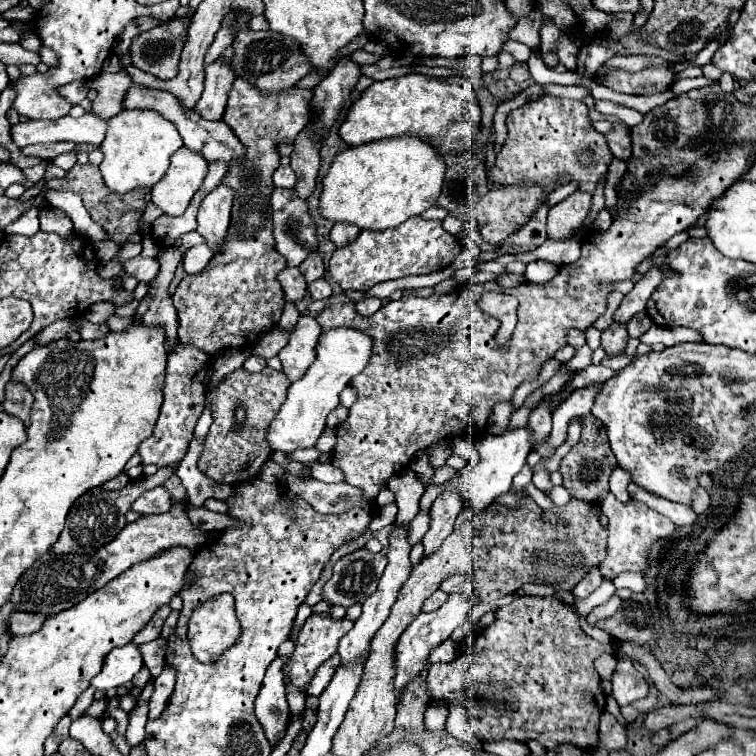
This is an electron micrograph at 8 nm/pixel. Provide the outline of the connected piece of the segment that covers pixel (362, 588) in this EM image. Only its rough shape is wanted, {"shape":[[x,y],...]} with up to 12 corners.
{"shape":[[367,548],[343,556],[323,600],[343,608],[377,590],[385,556]]}

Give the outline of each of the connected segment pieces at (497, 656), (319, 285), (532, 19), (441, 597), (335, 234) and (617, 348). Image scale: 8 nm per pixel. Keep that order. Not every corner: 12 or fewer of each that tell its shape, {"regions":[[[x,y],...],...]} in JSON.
{"regions":[[[521,596],[433,702],[481,742],[599,744],[593,660],[615,654],[551,596]],[[325,278],[307,286],[313,300],[331,296],[331,286]],[[531,10],[517,22],[509,38],[539,50],[541,10]],[[437,590],[425,600],[423,612],[437,610],[449,594]],[[337,222],[331,240],[337,248],[353,242],[359,234],[357,226]],[[611,324],[601,334],[607,358],[625,350],[625,324]]]}

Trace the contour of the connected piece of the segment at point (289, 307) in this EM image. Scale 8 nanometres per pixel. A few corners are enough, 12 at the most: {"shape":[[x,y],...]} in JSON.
{"shape":[[287,302],[279,326],[291,332],[299,320],[295,304]]}

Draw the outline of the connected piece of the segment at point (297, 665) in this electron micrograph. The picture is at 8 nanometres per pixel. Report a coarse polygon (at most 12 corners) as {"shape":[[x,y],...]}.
{"shape":[[311,614],[283,666],[299,690],[337,652],[353,622]]}

